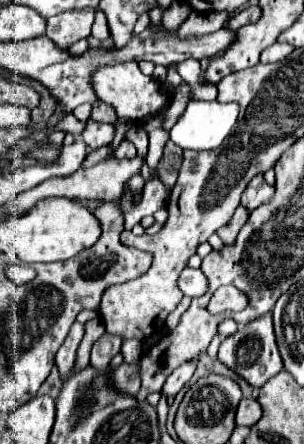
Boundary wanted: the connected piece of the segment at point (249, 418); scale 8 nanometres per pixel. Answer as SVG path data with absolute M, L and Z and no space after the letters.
M241 399L237 407L237 425L251 427L261 419L261 405L253 399Z

